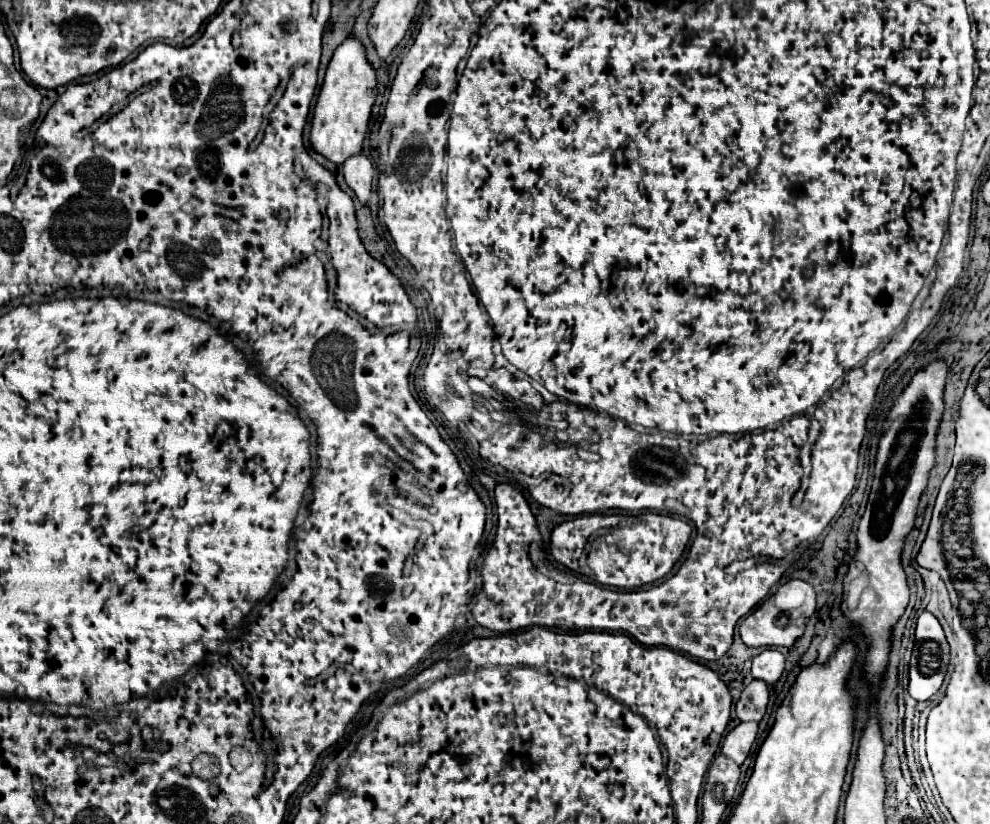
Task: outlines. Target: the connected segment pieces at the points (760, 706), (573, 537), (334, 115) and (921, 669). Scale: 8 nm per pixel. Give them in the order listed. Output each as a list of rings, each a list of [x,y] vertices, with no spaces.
[[[752,680],[744,690],[740,700],[736,702],[736,714],[742,722],[754,720],[760,722],[768,706],[768,686],[762,680]]]
[[[658,512],[586,514],[554,528],[550,552],[566,568],[590,576],[598,584],[636,590],[660,580],[672,570],[690,540],[690,532],[688,522]]]
[[[350,34],[334,52],[326,76],[314,106],[310,144],[316,152],[324,154],[334,164],[342,164],[348,156],[358,154],[362,150],[362,142],[368,132],[370,112],[376,100],[376,70],[366,58],[364,44]]]
[[[922,612],[918,616],[916,642],[914,642],[914,652],[912,652],[912,660],[910,660],[910,696],[914,700],[932,698],[942,686],[942,680],[948,670],[948,662],[950,662],[950,646],[944,636],[942,624],[938,622],[938,618],[932,612]]]

